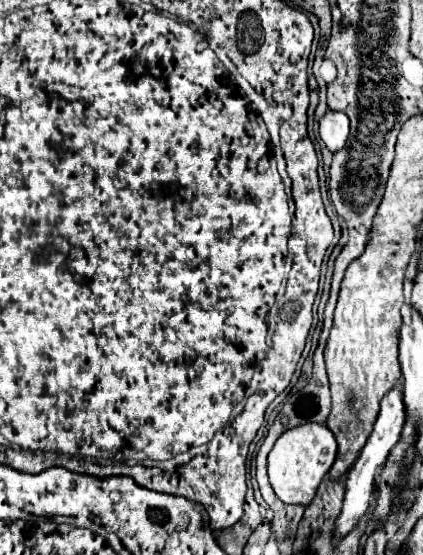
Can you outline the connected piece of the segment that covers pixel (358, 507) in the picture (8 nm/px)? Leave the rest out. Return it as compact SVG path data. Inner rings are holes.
M393 388L391 392L385 394L385 398L381 400L381 410L379 410L379 416L377 416L377 422L375 422L375 428L365 444L365 448L361 450L357 462L353 464L353 468L349 470L349 476L347 476L347 492L345 492L345 502L343 502L343 512L337 520L337 526L335 526L335 536L345 536L349 530L355 528L357 520L365 514L365 510L369 508L369 502L371 502L371 494L373 494L373 486L375 486L375 472L377 472L377 466L383 464L389 456L389 450L397 444L399 436L401 436L401 426L405 422L405 404L403 404L403 392Z

